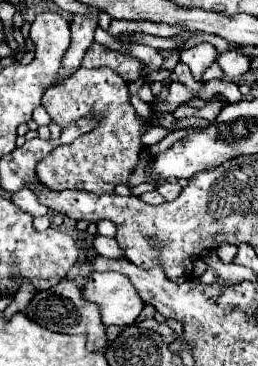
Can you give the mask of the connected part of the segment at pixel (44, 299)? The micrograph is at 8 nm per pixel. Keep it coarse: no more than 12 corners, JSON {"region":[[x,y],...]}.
{"region":[[73,280],[39,292],[23,314],[107,350],[97,304]]}

